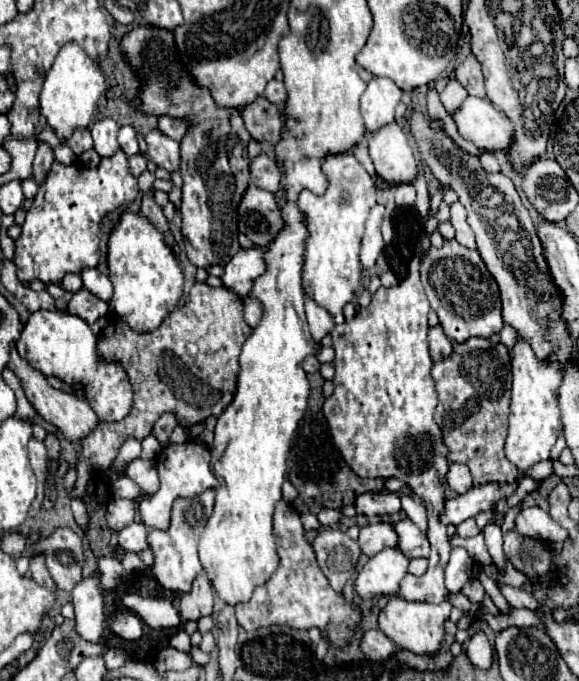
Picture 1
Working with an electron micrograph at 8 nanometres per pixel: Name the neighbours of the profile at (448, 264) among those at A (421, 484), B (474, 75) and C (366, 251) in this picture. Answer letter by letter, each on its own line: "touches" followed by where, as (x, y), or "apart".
A: touches (424, 291)
B: apart
C: apart

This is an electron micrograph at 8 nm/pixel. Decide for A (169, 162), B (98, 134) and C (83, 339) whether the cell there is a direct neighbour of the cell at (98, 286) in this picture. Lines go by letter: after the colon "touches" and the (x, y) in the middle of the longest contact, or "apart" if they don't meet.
A: apart
B: apart
C: apart

